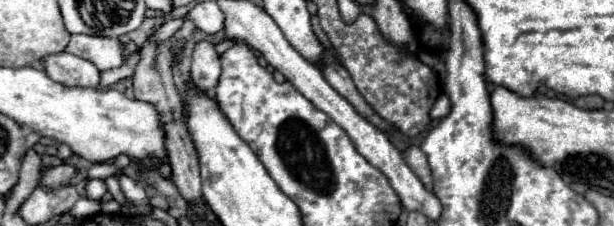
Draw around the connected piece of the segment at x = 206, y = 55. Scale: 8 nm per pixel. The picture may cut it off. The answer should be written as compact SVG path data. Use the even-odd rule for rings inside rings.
M197 41L193 47L191 81L203 91L209 91L211 87L217 85L219 75L221 75L221 63L215 45L211 41Z

